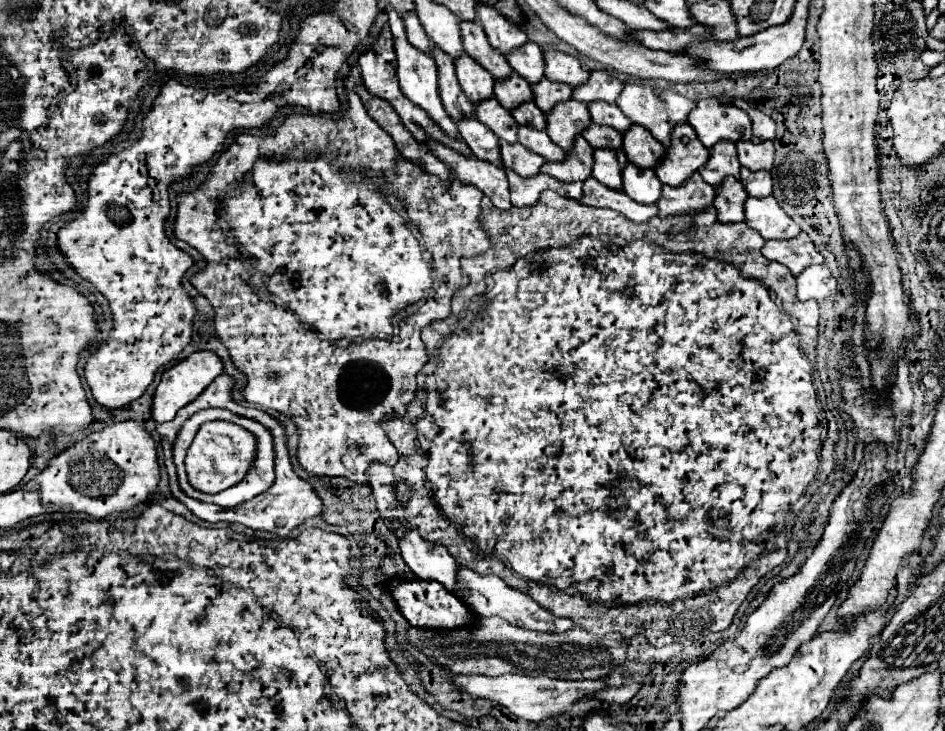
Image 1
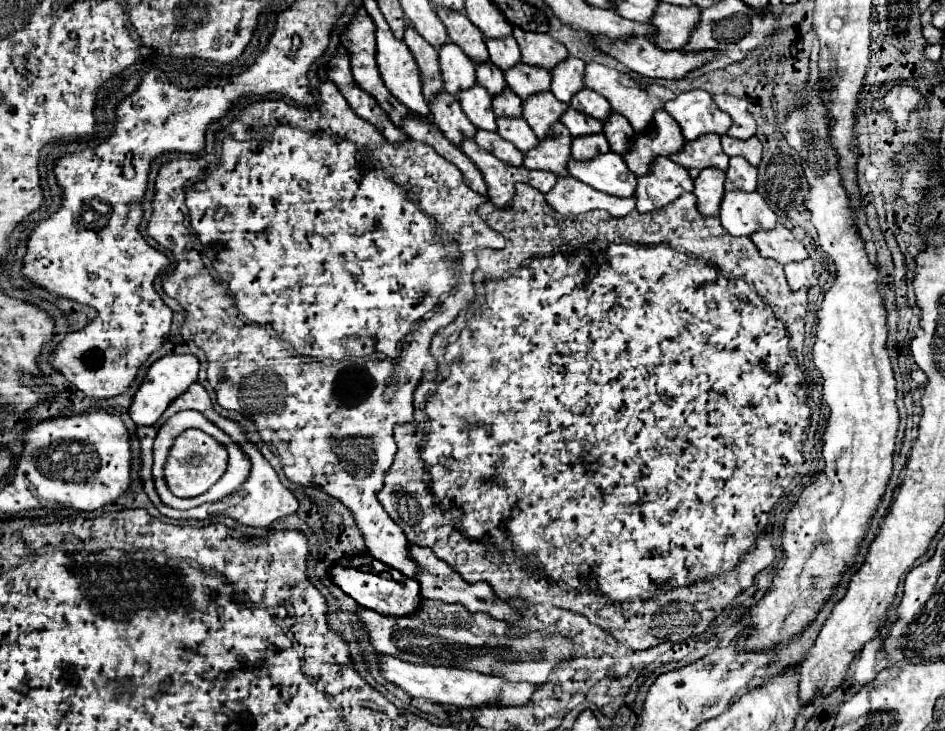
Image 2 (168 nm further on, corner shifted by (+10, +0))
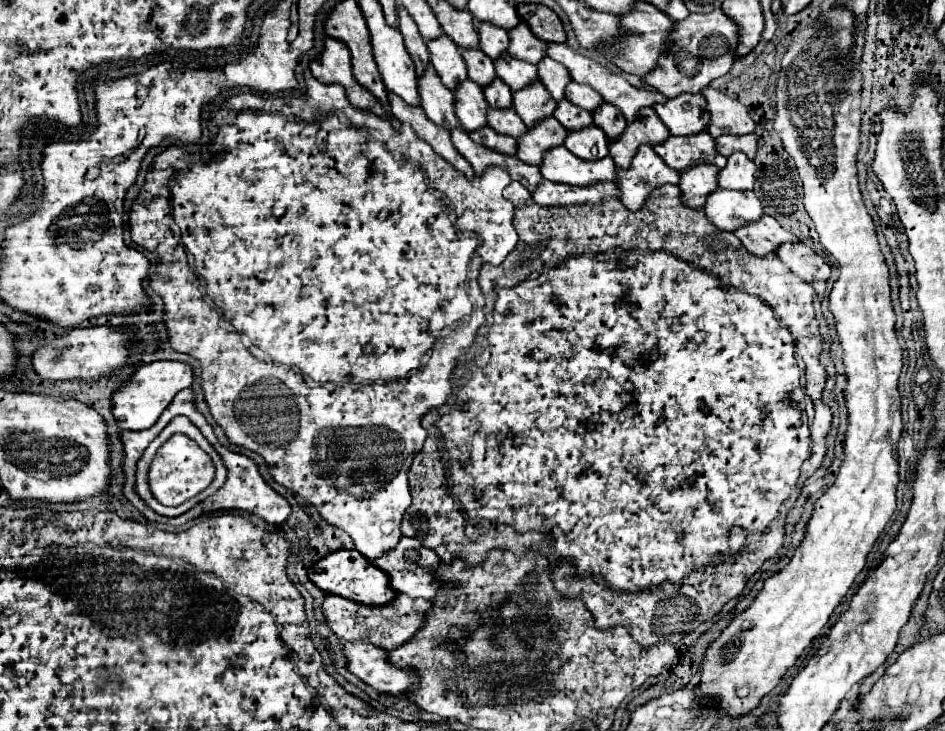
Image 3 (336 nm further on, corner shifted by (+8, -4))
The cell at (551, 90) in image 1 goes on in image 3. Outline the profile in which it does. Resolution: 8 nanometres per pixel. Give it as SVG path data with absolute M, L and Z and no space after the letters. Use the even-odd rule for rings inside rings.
M502 53L498 59L494 59L494 67L496 67L496 75L512 91L518 91L518 89L530 85L538 77L536 75L536 65L514 59L514 57L510 57L510 53Z

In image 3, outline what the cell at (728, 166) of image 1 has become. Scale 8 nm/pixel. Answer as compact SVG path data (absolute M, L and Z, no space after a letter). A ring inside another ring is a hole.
M706 131L690 135L690 137L672 137L670 135L664 143L652 145L652 149L664 159L664 163L670 169L676 169L676 171L694 167L698 163L712 163L718 169L722 169L722 165L726 165L726 157L722 157L714 149L714 139Z

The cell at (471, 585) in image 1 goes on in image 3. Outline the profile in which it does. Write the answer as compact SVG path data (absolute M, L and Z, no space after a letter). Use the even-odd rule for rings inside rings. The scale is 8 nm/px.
M402 537L394 549L390 549L390 551L382 553L380 557L372 559L372 563L390 577L388 585L390 585L396 593L406 593L406 595L410 595L410 597L434 599L436 591L438 591L440 585L442 585L442 583L436 581L436 577L434 577L434 573L436 573L436 569L438 569L438 565L440 565L438 555L436 555L432 549L422 547L422 543L420 543L418 539Z

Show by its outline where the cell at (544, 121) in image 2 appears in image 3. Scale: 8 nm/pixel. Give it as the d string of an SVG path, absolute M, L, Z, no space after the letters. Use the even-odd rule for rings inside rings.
M534 81L528 87L512 93L512 107L526 123L526 127L530 127L536 125L538 119L552 115L556 101L550 97L550 93L540 81Z

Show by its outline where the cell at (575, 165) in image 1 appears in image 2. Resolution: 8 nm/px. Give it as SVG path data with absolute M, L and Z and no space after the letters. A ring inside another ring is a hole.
M556 123L548 137L540 141L538 149L530 149L524 157L526 169L542 169L550 171L558 177L568 175L568 161L570 161L570 147L572 147L572 135L562 123Z

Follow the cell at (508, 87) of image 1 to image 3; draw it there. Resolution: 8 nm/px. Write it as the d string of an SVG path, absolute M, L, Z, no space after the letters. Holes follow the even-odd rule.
M460 49L466 67L468 67L468 77L478 83L480 87L488 85L488 81L492 81L496 77L494 73L494 61L482 53L480 49Z

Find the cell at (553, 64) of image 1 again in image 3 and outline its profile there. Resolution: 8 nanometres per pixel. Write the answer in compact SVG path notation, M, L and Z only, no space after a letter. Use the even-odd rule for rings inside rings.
M518 23L514 29L508 31L510 35L510 45L508 45L508 53L516 59L522 59L522 61L528 61L528 63L538 63L546 53L546 43L540 41L532 31L530 27L522 23Z

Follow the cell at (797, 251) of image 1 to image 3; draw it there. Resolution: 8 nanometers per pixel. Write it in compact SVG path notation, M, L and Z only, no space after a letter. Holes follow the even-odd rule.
M762 215L762 219L754 221L752 225L744 225L742 229L736 229L734 233L744 243L744 247L754 255L774 253L774 249L778 249L778 245L782 245L786 241L790 241L790 243L798 241L790 231L782 229L780 223L770 215Z

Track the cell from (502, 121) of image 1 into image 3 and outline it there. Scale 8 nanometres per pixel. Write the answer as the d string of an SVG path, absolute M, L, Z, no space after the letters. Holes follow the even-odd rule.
M462 81L454 91L454 113L466 131L474 131L486 125L486 99L482 97L482 87L474 81Z

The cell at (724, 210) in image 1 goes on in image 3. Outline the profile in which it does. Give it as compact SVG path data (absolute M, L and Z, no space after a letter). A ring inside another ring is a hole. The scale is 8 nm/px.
M694 165L692 169L680 171L678 187L682 191L682 203L692 209L702 209L706 197L718 187L716 165Z

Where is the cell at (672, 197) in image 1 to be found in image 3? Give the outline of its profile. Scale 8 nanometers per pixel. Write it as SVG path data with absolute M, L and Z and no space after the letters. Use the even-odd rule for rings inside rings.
M640 145L630 169L616 167L616 185L620 189L618 199L630 209L638 211L646 195L652 193L658 185L678 183L678 171L668 169L668 165L652 151L650 145Z

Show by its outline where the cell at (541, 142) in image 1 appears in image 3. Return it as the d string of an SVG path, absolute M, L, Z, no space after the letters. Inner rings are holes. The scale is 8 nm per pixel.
M488 107L486 117L488 117L488 125L496 133L506 133L506 135L512 135L514 139L518 139L528 129L512 107L510 109L494 109L494 107Z

